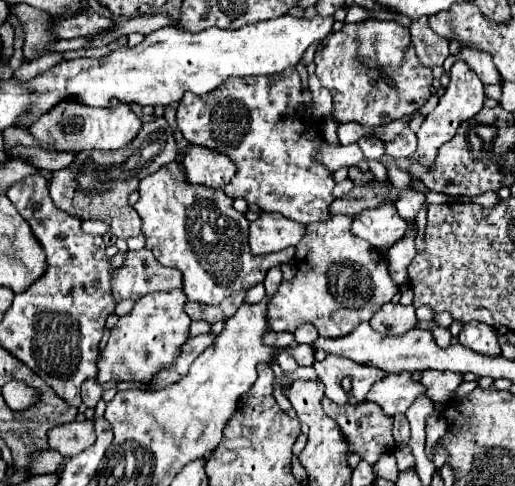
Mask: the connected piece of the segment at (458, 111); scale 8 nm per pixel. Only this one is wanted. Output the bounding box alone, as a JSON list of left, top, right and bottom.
[411,60,485,166]

